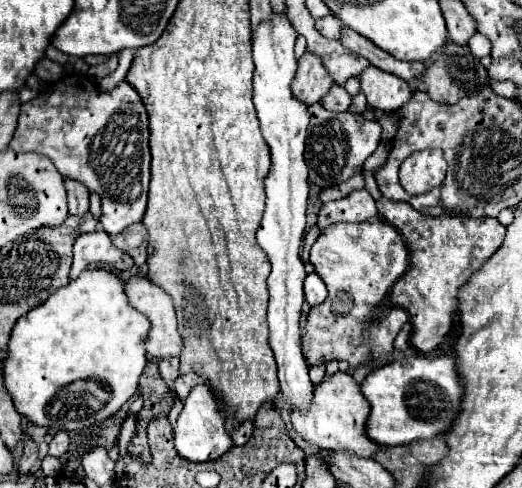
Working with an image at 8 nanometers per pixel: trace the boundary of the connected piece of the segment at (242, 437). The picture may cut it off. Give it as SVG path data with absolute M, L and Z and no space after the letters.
M229 416L226 419L225 426L230 433L234 445L243 446L249 441L249 438L253 433L253 422L254 420L248 420L242 423L239 427L235 427L233 425L233 416Z

